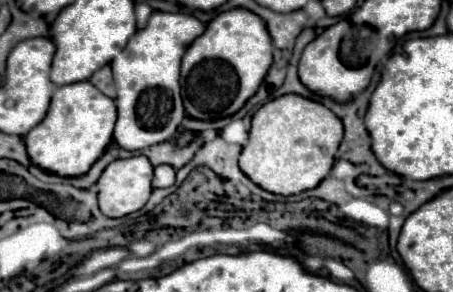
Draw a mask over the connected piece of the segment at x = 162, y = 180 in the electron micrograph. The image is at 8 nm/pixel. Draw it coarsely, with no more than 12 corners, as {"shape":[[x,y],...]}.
{"shape":[[171,165],[155,167],[153,187],[171,187],[175,169]]}

